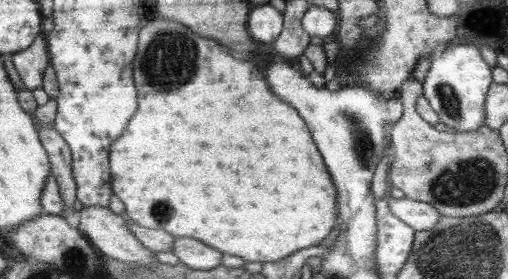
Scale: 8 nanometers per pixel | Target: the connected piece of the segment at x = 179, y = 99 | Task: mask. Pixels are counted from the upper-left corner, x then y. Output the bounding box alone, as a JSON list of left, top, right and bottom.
[109,16,337,263]

